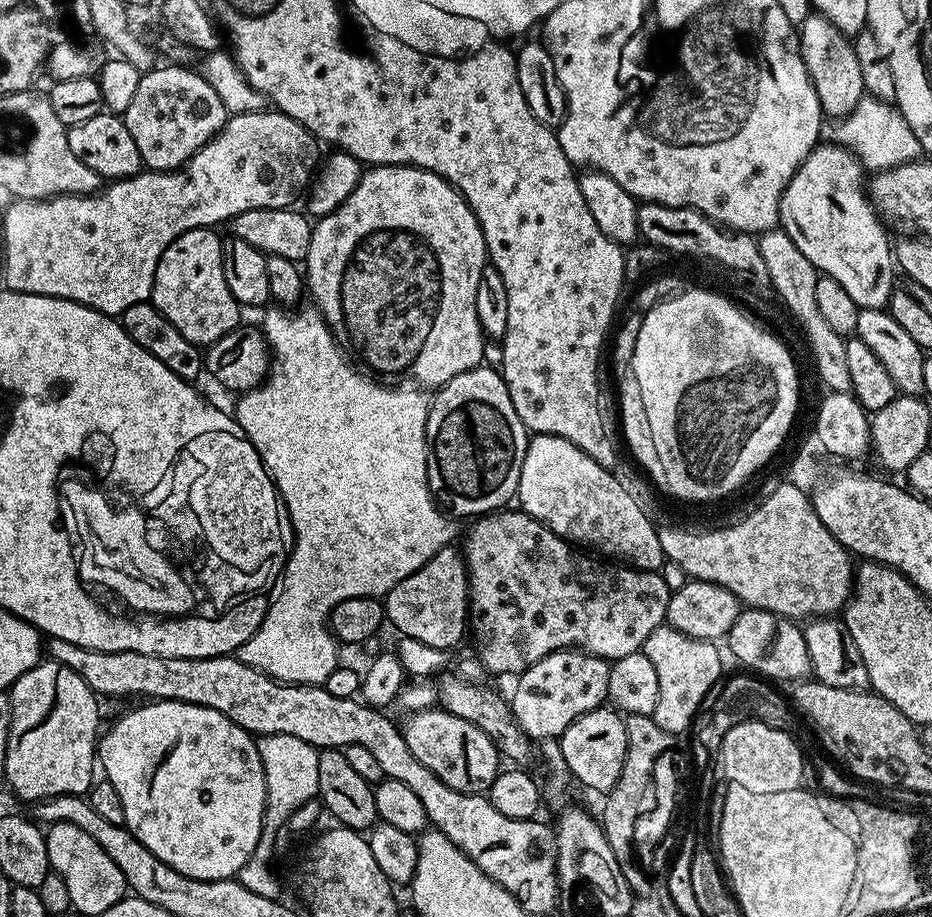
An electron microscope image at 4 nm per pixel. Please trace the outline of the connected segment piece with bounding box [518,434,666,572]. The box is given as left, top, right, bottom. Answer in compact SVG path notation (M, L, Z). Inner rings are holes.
M536 434L529 439L528 449L522 458L522 474L520 475L520 490L518 493L519 507L542 522L554 534L576 546L593 544L597 553L611 558L616 562L641 569L645 572L660 570L665 565L664 551L660 534L655 523L649 521L639 510L633 493L620 485L615 471L601 466L590 458L574 442L566 442L566 438L558 438L554 434Z

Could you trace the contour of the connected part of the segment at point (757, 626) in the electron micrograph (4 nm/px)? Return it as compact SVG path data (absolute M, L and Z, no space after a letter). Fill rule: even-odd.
M761 608L741 609L734 626L726 637L726 645L731 654L753 673L768 680L788 680L798 682L811 673L809 654L801 627L789 617L764 611Z

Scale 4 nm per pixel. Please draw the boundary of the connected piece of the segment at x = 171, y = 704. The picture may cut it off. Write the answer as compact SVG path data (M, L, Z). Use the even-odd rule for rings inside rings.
M157 700L144 702L141 708L120 716L112 724L108 733L105 731L98 740L98 764L104 767L103 775L118 790L118 798L122 798L122 814L124 827L150 850L150 854L157 856L166 866L178 870L178 874L186 874L190 878L199 880L230 880L246 866L258 844L262 822L264 821L264 803L266 802L266 784L260 757L260 745L254 739L253 733L238 726L226 714L218 714L218 710L210 710L206 706L187 704L181 700Z

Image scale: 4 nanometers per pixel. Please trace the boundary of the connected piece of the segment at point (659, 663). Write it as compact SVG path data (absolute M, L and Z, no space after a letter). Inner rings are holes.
M666 622L646 638L642 651L646 654L646 658L650 658L650 663L658 674L660 691L658 706L652 711L651 716L654 722L658 722L658 726L662 726L662 730L679 734L688 727L689 729L693 727L692 719L695 718L700 703L704 699L705 701L709 699L710 693L721 679L720 652L716 648L719 647L713 641L690 638L682 634L682 630L674 630ZM716 679L718 679L717 684ZM708 691L710 691L709 696Z

